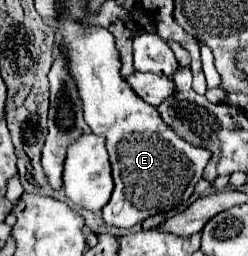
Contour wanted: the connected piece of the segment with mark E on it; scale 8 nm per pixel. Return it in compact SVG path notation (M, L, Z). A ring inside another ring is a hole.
M66 16L58 18L58 26L58 44L64 46L72 58L72 76L76 78L80 98L84 102L84 120L94 134L106 136L106 146L112 162L114 192L110 196L110 202L102 208L104 222L118 228L132 228L148 216L174 210L176 206L186 202L192 196L196 182L202 178L202 170L210 160L210 150L196 148L190 142L182 140L172 128L168 128L168 124L160 118L154 106L148 106L146 102L142 102L142 98L136 98L136 94L132 94L132 88L120 76L120 58L114 44L114 36L106 28L82 26L80 22L74 22Z

